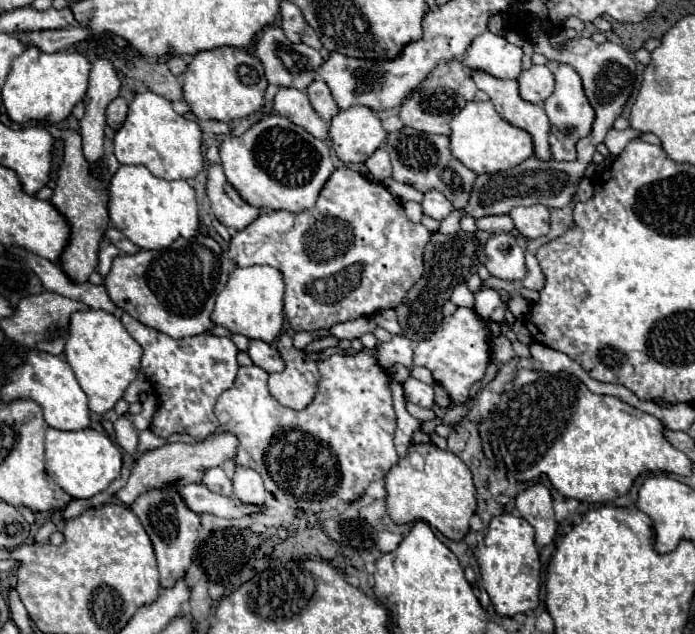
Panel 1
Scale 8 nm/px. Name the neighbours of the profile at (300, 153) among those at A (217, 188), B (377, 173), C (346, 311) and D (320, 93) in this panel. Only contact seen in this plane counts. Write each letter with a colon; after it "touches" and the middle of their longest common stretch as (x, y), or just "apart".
A: touches (236, 190)
B: apart
C: touches (306, 208)
D: apart

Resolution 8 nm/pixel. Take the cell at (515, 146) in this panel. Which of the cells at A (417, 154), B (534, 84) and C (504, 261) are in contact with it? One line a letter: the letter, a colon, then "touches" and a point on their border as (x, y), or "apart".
A: touches (459, 160)
B: apart
C: apart

